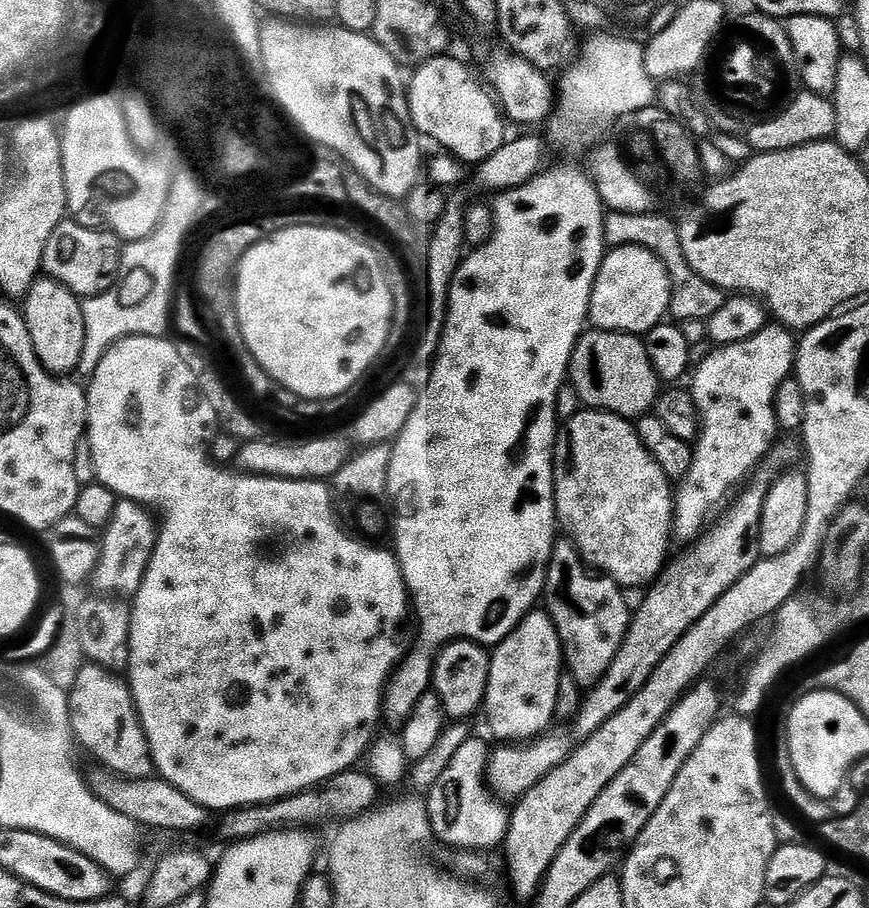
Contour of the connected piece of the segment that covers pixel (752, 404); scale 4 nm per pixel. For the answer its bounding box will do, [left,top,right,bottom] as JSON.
[674,322,797,542]

